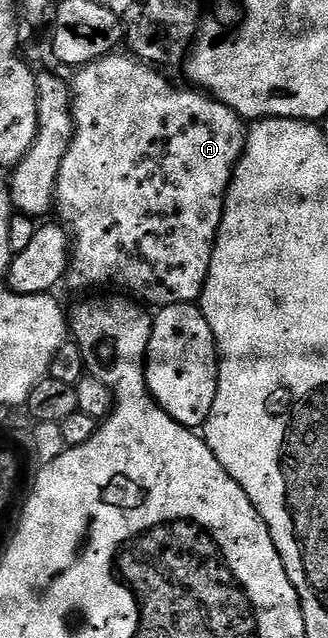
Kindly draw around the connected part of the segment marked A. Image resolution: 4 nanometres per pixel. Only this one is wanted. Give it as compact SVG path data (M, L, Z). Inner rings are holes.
M116 51L109 52L97 61L79 66L75 70L76 78L71 78L71 106L73 119L73 137L69 149L62 158L58 171L54 213L59 224L70 231L70 249L66 285L72 289L92 289L95 285L113 285L113 290L131 295L145 306L163 307L166 305L191 305L199 302L204 284L210 271L210 259L214 255L214 243L222 223L224 200L232 182L232 172L244 153L246 125L239 115L226 107L215 97L195 88L179 89L163 77L159 68L153 67L131 55L119 57Z

